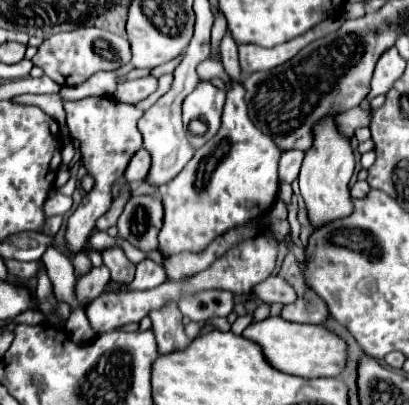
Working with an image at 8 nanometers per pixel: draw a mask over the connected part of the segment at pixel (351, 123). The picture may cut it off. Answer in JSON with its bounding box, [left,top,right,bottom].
[338,107,372,137]

